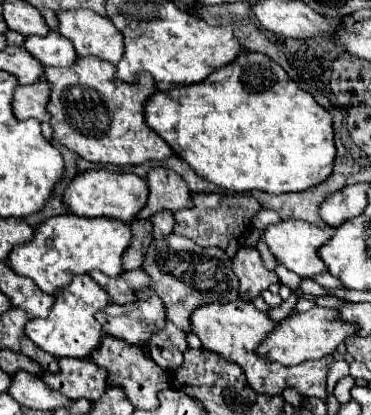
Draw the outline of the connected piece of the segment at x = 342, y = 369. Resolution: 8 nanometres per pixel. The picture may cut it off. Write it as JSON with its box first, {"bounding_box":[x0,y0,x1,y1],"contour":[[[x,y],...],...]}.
{"bounding_box":[328,359,348,389],"contour":[[[342,359],[342,361],[334,361],[334,363],[330,363],[330,369],[328,369],[330,373],[328,373],[328,389],[334,389],[334,385],[336,385],[336,381],[340,379],[340,377],[344,377],[344,375],[348,375],[348,363]]]}

